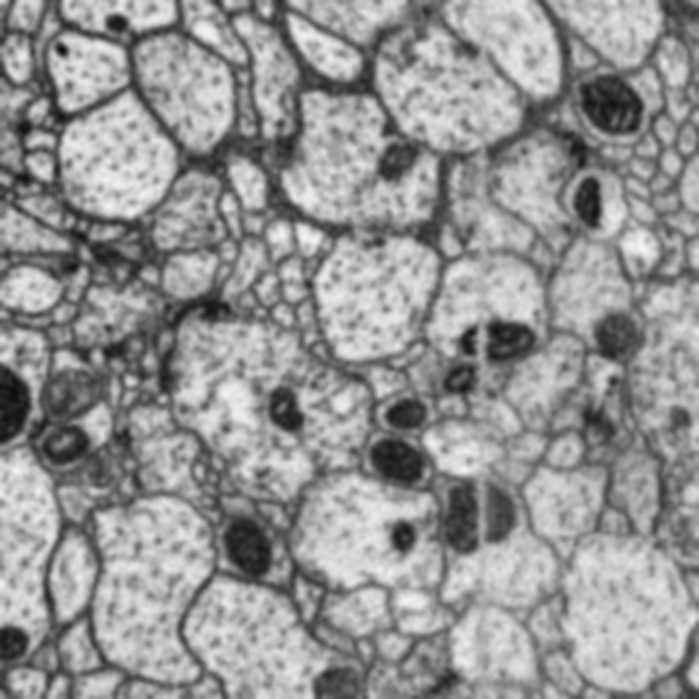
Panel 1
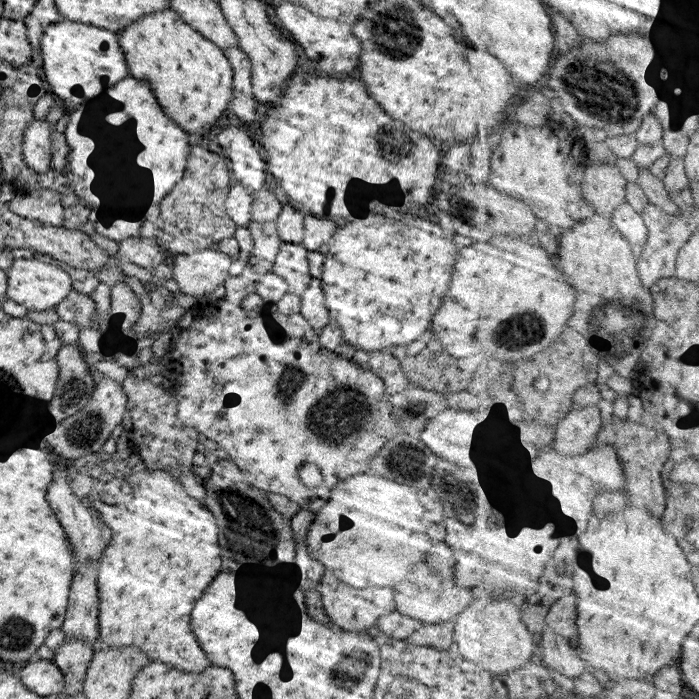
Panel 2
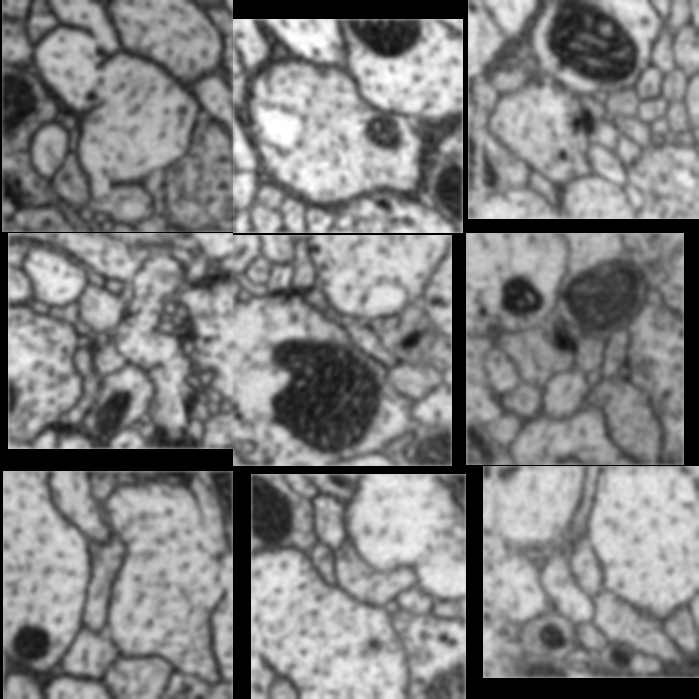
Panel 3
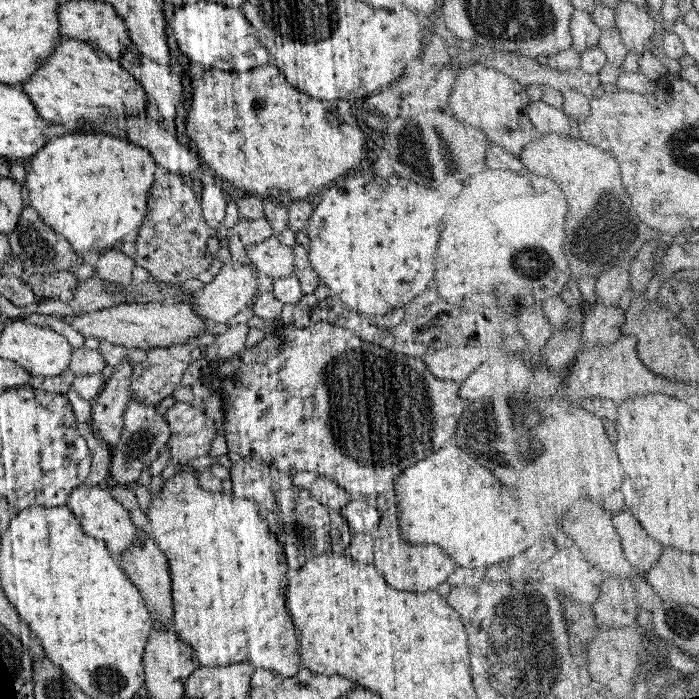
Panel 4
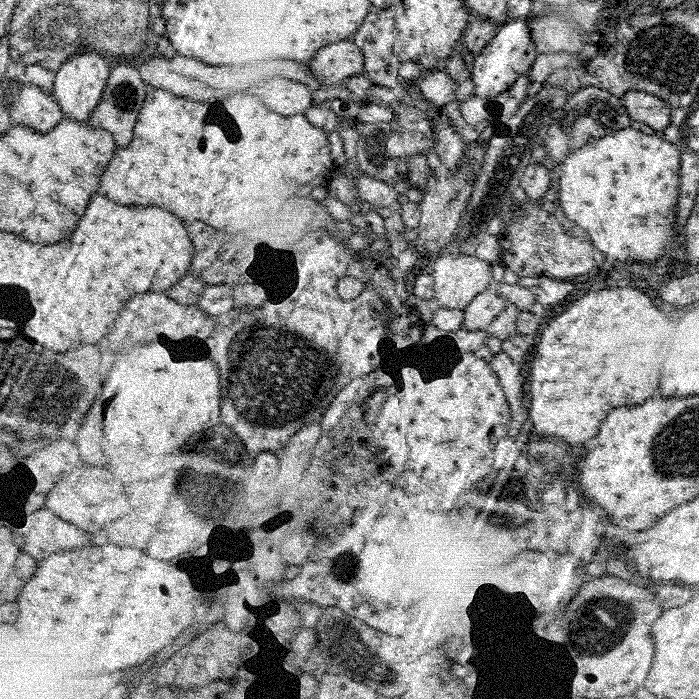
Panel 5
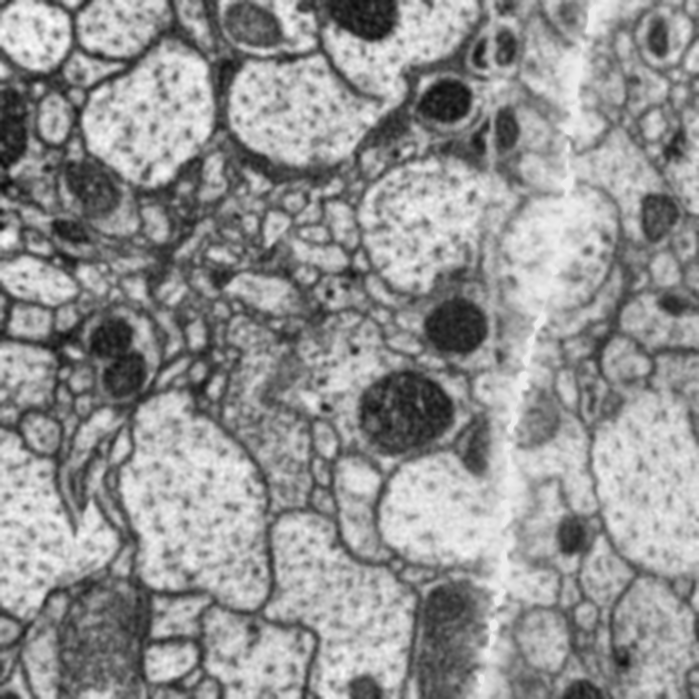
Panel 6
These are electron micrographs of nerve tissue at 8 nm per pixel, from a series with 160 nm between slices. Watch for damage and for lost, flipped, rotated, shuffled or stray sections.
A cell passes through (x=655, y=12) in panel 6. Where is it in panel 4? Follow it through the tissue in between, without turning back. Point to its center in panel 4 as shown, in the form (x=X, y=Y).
(x=586, y=33)

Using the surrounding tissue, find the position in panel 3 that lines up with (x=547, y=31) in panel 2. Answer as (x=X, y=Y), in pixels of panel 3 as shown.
(x=544, y=0)

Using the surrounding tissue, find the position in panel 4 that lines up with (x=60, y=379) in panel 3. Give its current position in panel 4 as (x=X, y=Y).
(x=65, y=454)

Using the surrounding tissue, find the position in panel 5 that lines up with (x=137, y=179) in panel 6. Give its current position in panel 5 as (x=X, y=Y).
(x=585, y=184)

